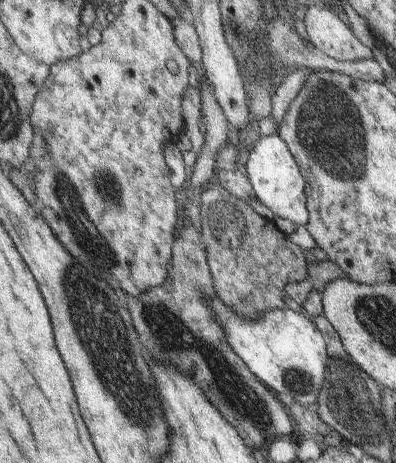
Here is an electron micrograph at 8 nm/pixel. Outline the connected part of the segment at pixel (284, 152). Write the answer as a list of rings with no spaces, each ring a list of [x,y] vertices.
[[[277,134],[259,139],[250,151],[246,162],[248,182],[256,197],[274,216],[288,219],[295,225],[305,225],[308,220],[306,208],[306,187],[298,165],[294,162],[287,146]]]

